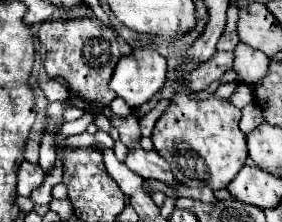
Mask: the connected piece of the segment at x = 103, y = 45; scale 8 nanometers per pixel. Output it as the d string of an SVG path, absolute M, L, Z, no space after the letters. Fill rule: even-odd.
M55 18L39 26L39 42L45 46L45 70L51 78L65 78L69 90L91 104L111 104L111 100L117 96L109 88L115 64L121 56L131 52L131 46L115 30L103 26L103 22L97 18L77 18L69 22L65 22L65 18Z

